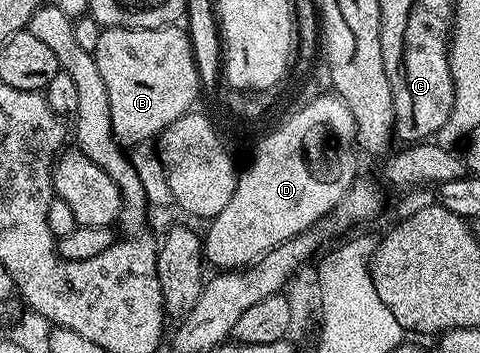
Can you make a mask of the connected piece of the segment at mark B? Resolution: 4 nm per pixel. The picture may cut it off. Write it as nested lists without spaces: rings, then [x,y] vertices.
[[[179,26],[102,29],[94,52],[109,93],[113,134],[124,146],[158,137],[177,118],[196,107],[201,81],[188,33]]]

